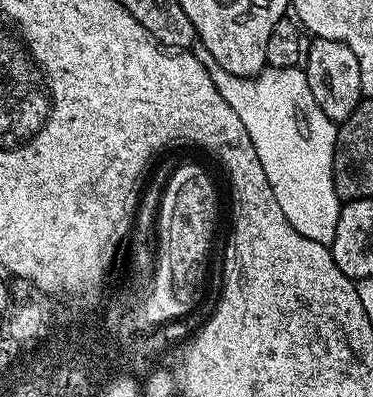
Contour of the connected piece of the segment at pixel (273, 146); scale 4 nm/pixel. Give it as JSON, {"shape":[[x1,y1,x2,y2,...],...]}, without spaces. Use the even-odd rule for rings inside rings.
{"shape":[[197,45,192,53,207,67,218,92,222,92,222,100,238,114,242,128,254,144,254,152,258,152,258,160,262,160,262,172,266,172,274,200,278,200,278,208,282,208,286,220,307,238,331,243,342,205,332,175,338,126,318,108,303,69,299,65,269,65,253,78,243,78,216,62,204,46]]}

